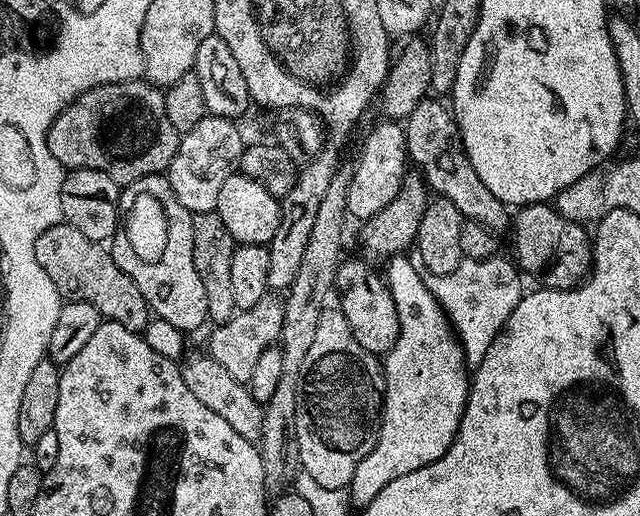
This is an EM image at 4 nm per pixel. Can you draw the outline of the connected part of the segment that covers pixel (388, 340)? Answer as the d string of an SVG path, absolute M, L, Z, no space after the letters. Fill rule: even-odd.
M345 259L336 271L335 291L340 292L339 311L343 312L350 326L350 334L358 341L362 350L370 350L377 358L387 356L388 351L398 342L400 323L398 310L394 306L394 294L390 294L387 279L372 268L367 268L360 260Z

